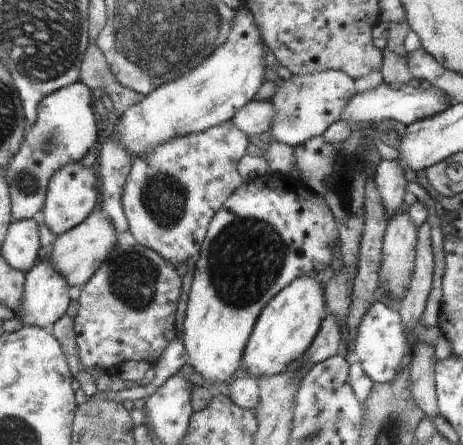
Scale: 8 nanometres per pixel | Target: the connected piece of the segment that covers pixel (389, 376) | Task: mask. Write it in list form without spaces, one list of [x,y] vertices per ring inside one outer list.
[[[375,302],[359,323],[353,344],[354,360],[361,364],[365,375],[377,383],[391,383],[407,369],[405,359],[410,357],[411,349],[407,343],[405,321],[399,312]]]

